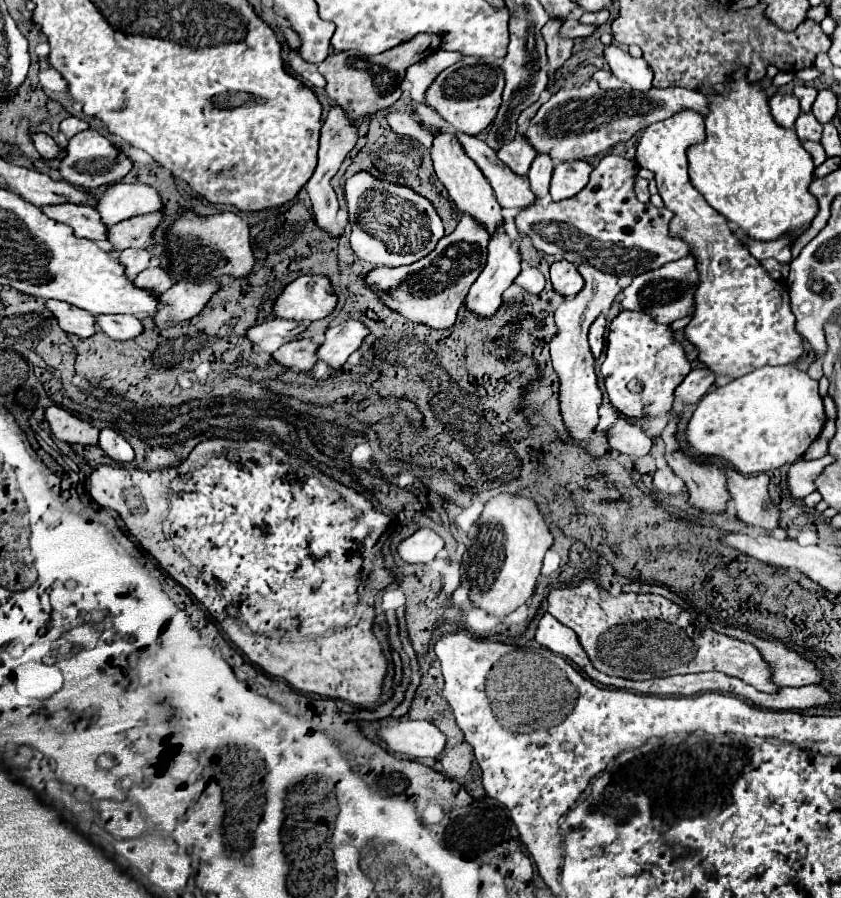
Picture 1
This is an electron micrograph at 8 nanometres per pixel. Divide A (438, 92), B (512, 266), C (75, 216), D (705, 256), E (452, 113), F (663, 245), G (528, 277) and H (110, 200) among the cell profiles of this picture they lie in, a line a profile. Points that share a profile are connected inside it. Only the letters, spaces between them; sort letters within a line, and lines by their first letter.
A E
B
C
D
F
G
H

